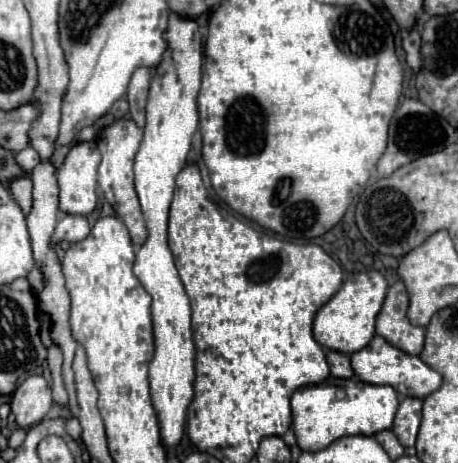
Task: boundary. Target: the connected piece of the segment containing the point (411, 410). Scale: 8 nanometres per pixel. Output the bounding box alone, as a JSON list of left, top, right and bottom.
[393,398,423,446]

